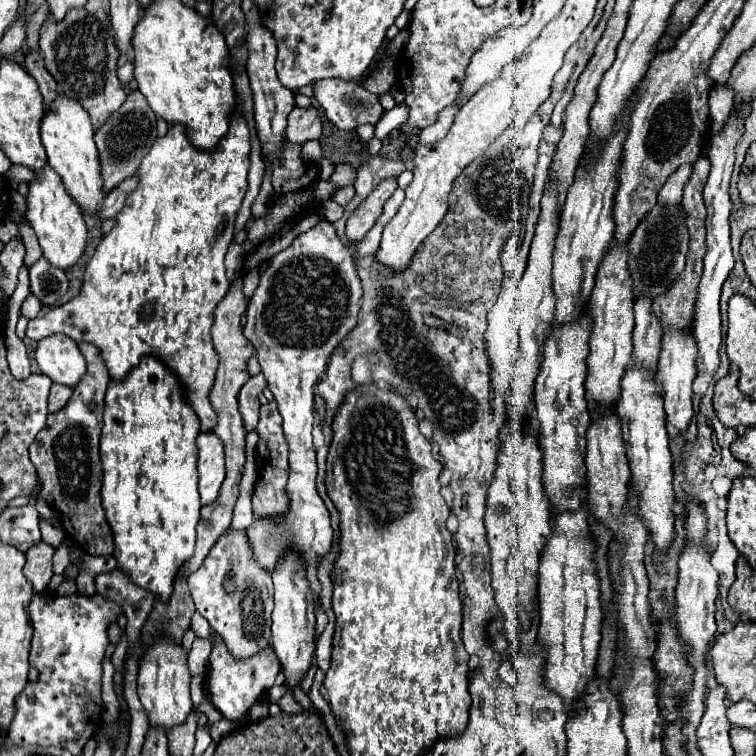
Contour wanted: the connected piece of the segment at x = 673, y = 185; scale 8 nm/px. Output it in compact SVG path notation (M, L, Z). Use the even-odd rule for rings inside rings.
M692 165L680 166L672 176L666 180L658 194L660 206L682 206L682 186L686 186L692 174Z

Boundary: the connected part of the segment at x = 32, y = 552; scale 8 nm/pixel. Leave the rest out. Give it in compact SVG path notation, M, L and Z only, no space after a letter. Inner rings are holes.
M38 542L36 546L32 546L26 552L26 566L24 566L24 574L30 578L34 592L44 592L50 578L52 578L52 554L54 548Z

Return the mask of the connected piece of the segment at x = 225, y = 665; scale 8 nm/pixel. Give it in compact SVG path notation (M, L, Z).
M216 636L214 648L210 654L210 670L208 670L210 702L220 710L220 714L226 720L240 720L250 712L254 702L274 686L278 674L280 674L280 662L278 662L274 650L268 648L268 650L262 650L258 656L252 656L246 660L236 660L228 654L224 642Z

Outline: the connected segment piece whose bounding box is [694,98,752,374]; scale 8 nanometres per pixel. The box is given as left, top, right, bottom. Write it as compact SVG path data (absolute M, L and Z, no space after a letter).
M752 98L746 102L738 102L732 110L732 114L728 116L728 120L724 122L722 130L718 134L714 134L710 138L710 146L708 146L708 160L712 162L712 170L704 188L704 202L708 208L708 218L706 218L706 246L708 252L704 256L704 276L700 282L700 290L698 290L698 300L696 300L696 322L694 322L694 336L698 342L698 370L708 370L708 372L716 372L718 368L718 350L720 350L720 340L722 340L722 332L720 332L720 290L724 280L728 278L730 270L734 268L734 258L732 258L732 246L730 246L730 226L728 226L728 216L730 216L730 176L732 176L732 168L734 168L734 160L736 160L736 146L744 134L744 120L750 114L750 104Z

